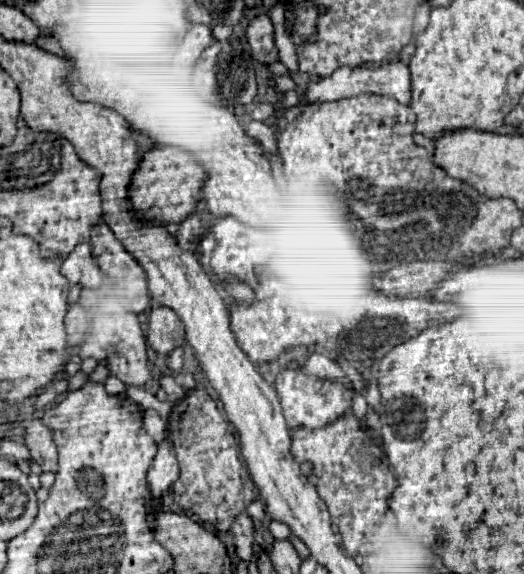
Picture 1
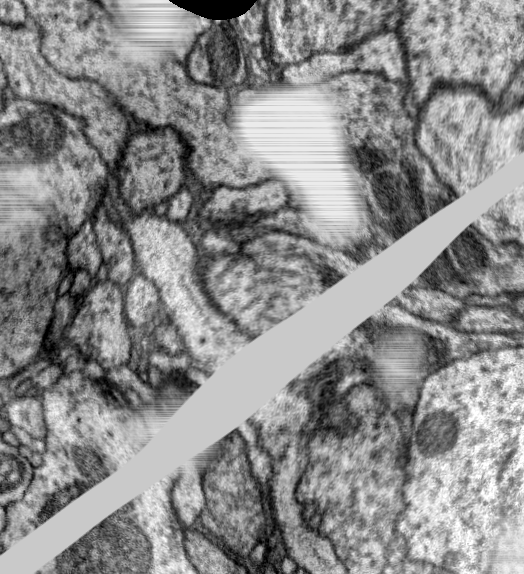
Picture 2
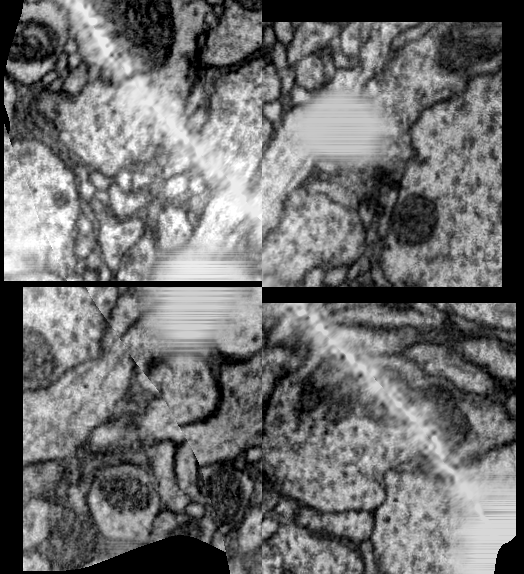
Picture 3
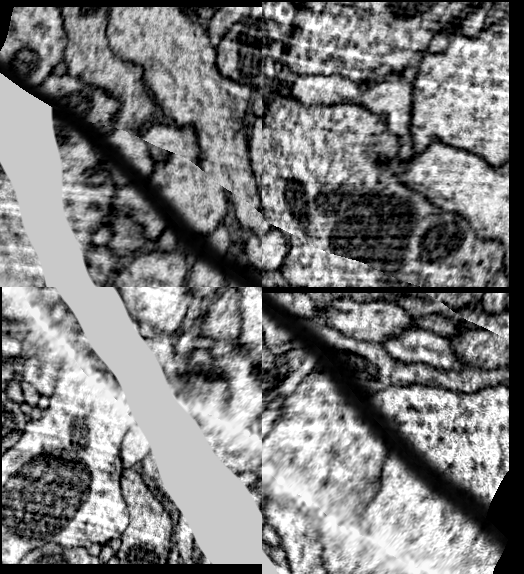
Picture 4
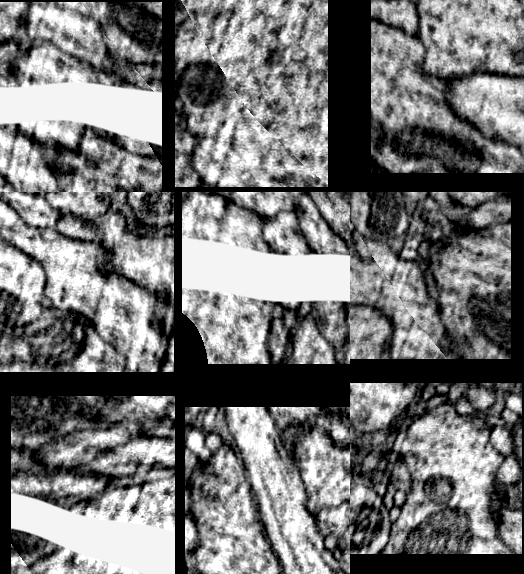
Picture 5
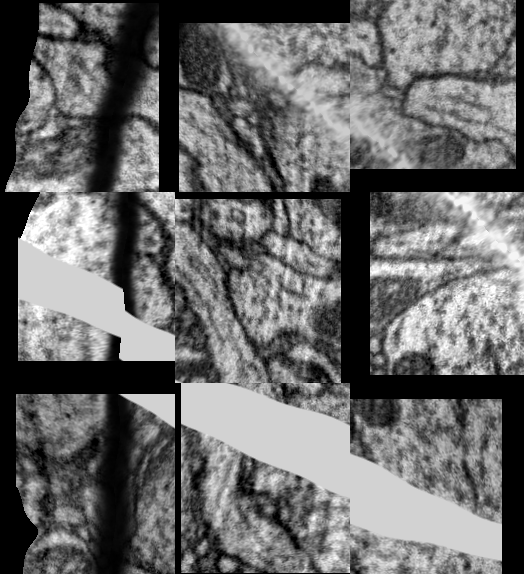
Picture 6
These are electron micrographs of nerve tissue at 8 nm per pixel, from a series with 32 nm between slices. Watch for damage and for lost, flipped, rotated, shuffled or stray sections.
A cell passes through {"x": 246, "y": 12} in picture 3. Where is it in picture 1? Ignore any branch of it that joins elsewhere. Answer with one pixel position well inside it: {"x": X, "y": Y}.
{"x": 204, "y": 573}

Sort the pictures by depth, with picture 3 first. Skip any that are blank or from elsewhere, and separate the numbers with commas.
3, 5, 1, 6, 2, 4

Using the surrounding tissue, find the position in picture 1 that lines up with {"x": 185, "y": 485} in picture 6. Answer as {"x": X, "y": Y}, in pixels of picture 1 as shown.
{"x": 232, "y": 451}

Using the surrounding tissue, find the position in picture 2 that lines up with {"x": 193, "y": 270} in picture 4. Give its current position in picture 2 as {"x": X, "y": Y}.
{"x": 126, "y": 292}

